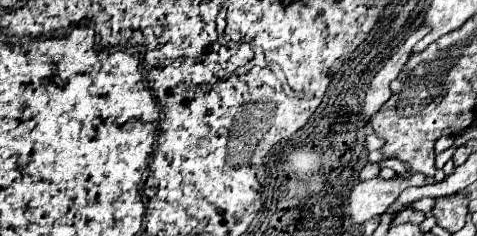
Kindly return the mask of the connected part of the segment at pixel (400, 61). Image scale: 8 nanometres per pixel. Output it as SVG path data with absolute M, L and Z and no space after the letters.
M420 26L406 42L402 48L398 48L398 52L384 64L384 68L374 76L368 92L366 92L366 100L364 100L364 118L370 120L380 108L382 104L390 98L392 90L390 90L390 82L396 80L398 72L402 70L402 66L408 62L412 48L418 40L422 40L428 34L428 26Z

